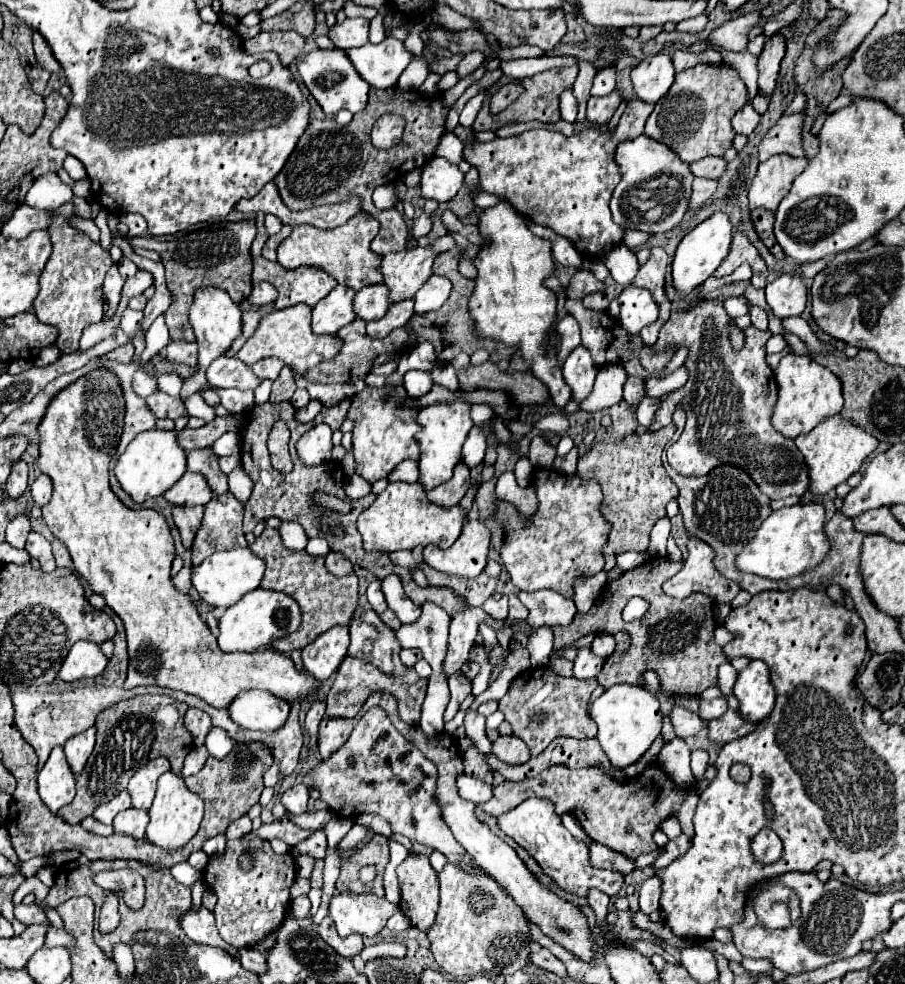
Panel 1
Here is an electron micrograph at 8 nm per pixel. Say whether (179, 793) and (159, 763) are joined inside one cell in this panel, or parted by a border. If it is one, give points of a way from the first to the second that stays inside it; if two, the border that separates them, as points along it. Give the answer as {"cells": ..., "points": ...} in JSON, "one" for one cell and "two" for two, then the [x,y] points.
{"cells":"two","points":[[148,810],[151,807],[151,804],[153,803],[156,794],[158,779],[165,772],[170,771]]}

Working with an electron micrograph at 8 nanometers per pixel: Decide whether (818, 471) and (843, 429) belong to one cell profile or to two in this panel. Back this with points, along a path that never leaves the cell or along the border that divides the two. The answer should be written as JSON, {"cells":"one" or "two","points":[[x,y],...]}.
{"cells":"one","points":[[826,446]]}

